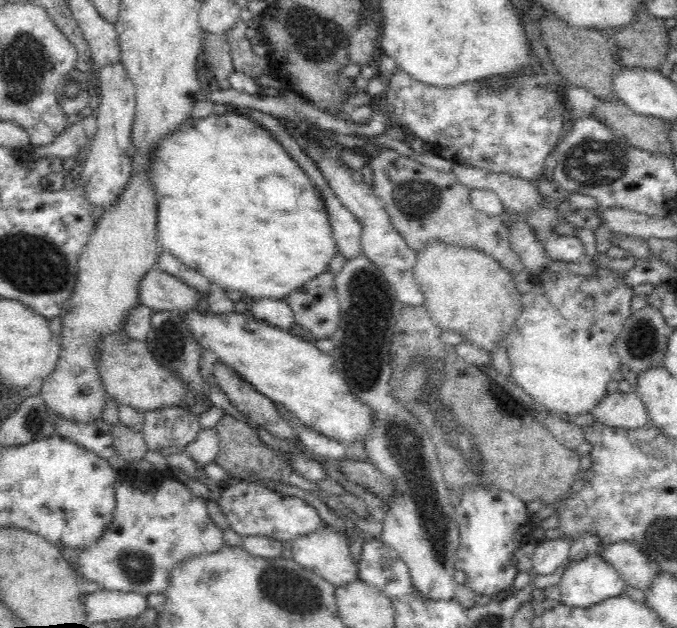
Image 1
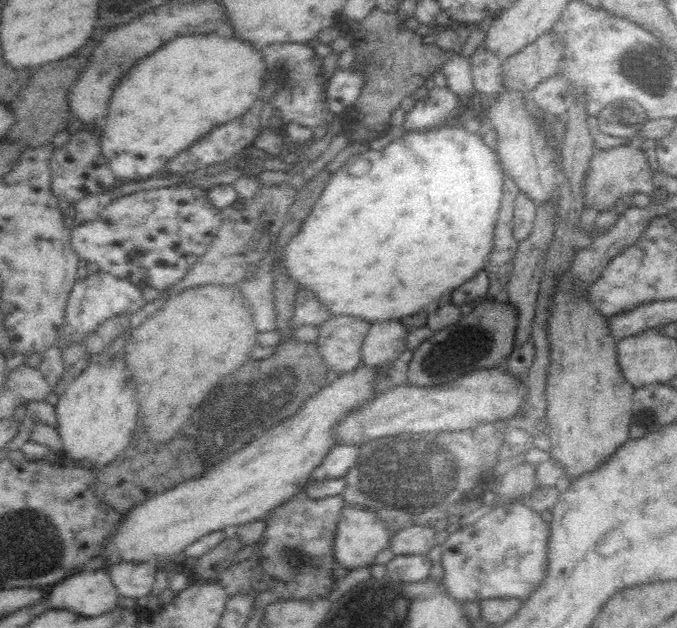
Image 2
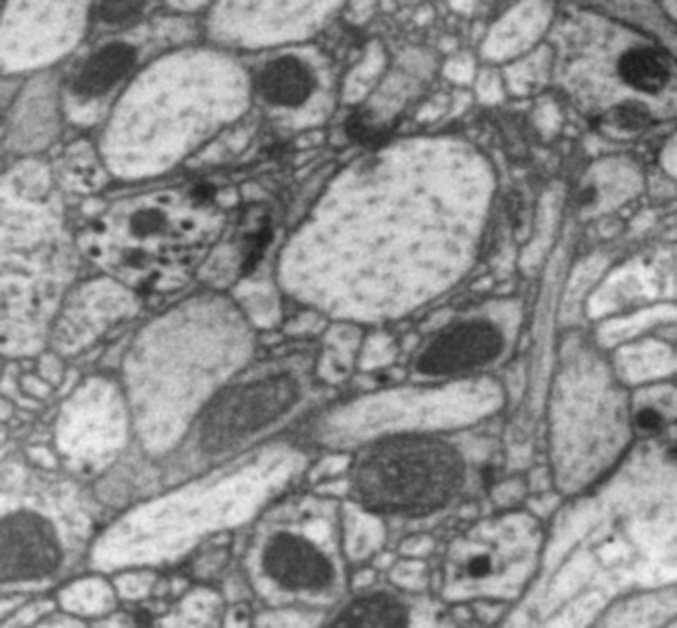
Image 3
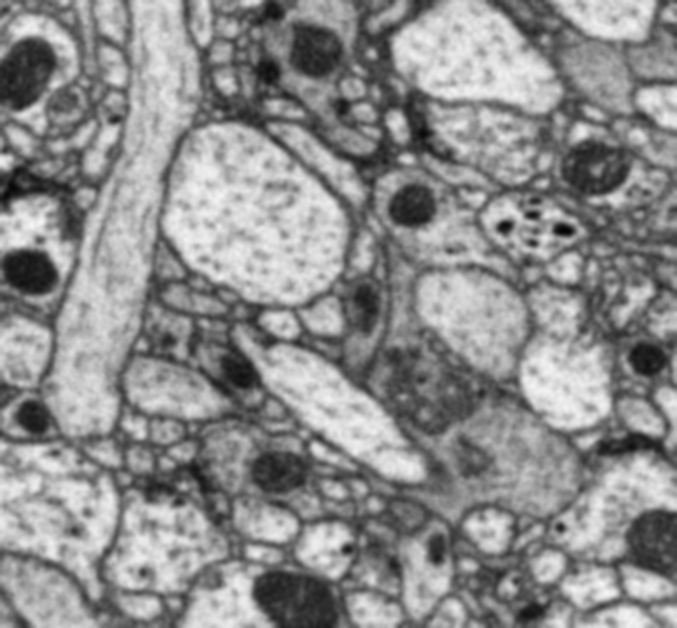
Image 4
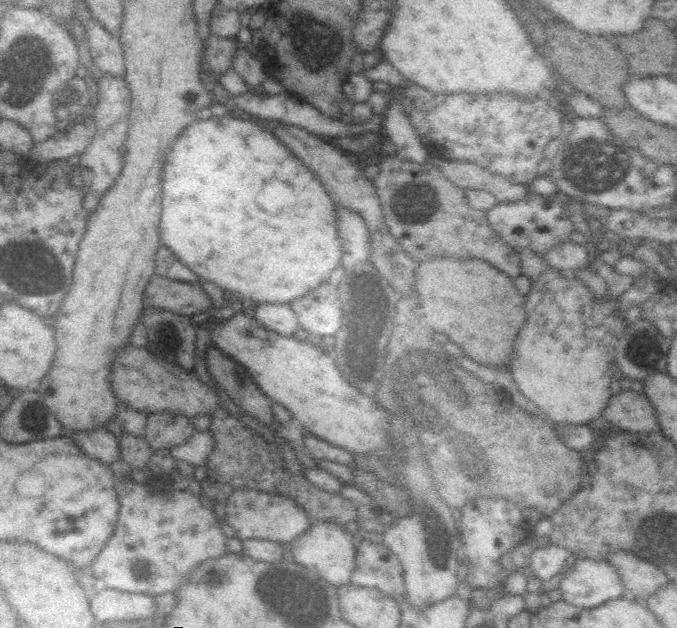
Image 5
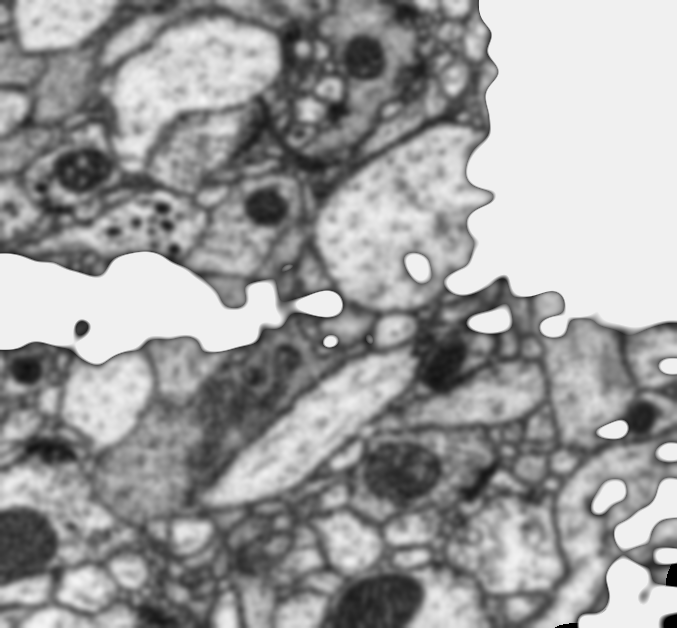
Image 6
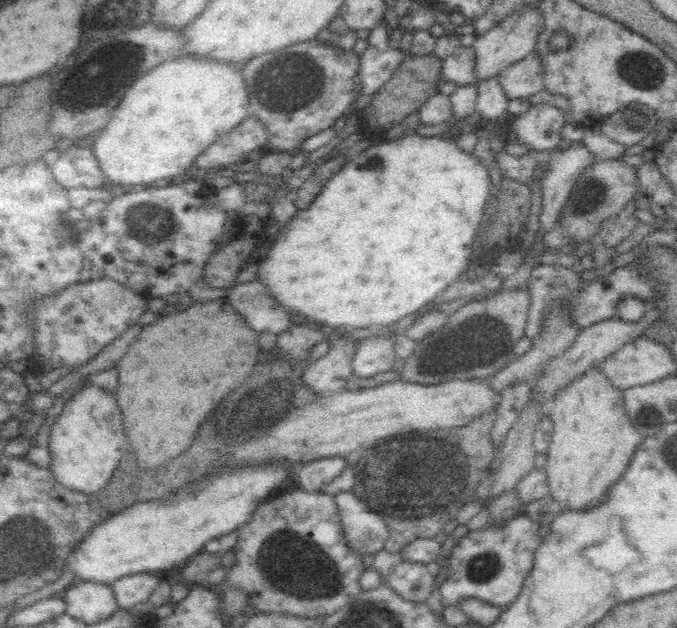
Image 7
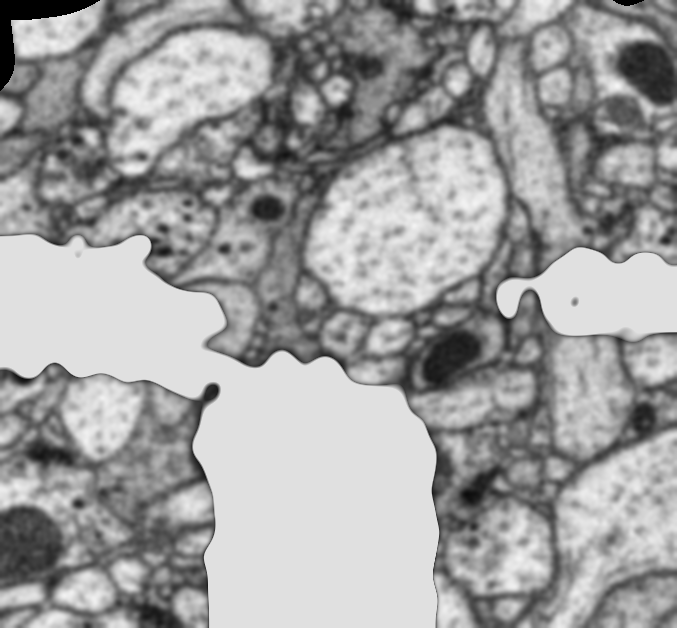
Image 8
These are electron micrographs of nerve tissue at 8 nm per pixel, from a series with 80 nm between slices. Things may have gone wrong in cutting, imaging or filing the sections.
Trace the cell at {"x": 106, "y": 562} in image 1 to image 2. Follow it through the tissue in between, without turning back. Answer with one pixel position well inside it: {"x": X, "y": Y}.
{"x": 504, "y": 556}

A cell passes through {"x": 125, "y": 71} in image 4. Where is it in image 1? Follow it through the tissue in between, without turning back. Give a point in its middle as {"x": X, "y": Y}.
{"x": 103, "y": 39}

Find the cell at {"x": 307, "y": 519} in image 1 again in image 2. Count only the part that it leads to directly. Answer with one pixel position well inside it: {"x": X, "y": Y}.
{"x": 419, "y": 540}

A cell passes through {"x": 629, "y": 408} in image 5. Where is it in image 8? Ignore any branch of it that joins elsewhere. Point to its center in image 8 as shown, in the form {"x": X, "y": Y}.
{"x": 6, "y": 429}

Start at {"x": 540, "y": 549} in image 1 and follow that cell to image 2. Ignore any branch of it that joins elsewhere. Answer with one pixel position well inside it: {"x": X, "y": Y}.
{"x": 131, "y": 580}

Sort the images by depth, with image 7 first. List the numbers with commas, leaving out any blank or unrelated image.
7, 3, 2, 8, 6, 4, 5, 1

